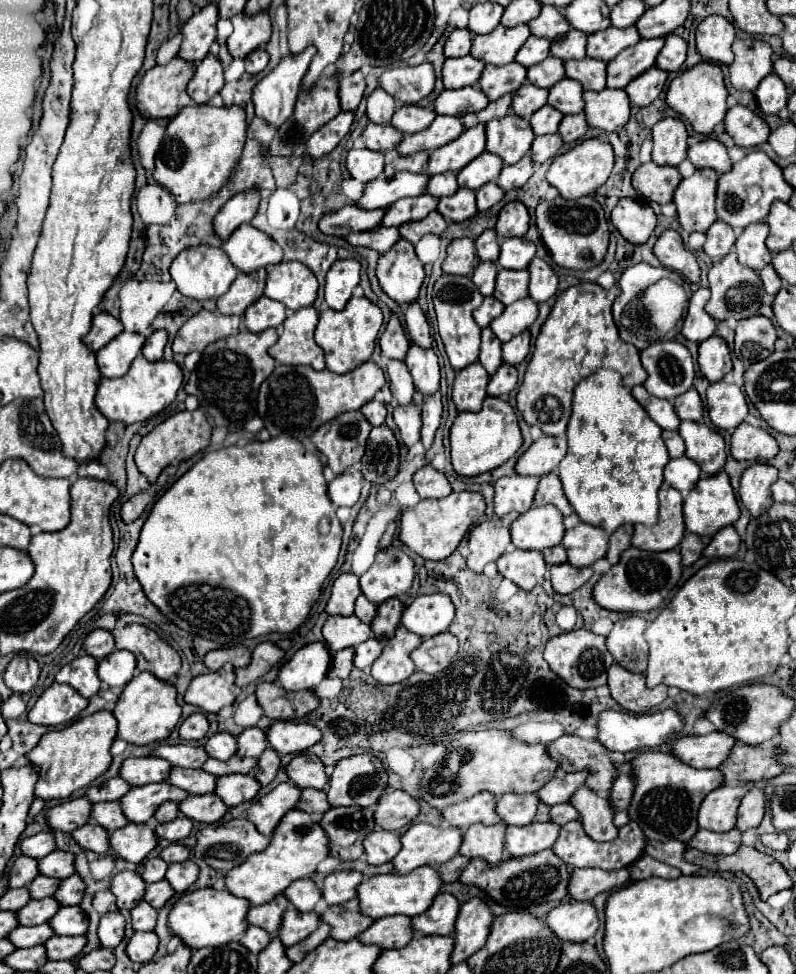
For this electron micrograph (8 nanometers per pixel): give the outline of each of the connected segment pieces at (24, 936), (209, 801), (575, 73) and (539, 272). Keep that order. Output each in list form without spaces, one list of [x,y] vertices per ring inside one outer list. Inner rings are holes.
[[[40,924],[40,926],[18,926],[8,940],[12,940],[18,948],[32,948],[38,944],[44,944],[48,938],[54,936],[54,930],[50,924]]]
[[[208,794],[208,796],[186,798],[180,804],[180,810],[186,818],[192,818],[192,820],[204,822],[204,824],[214,824],[226,816],[228,806],[216,794]]]
[[[594,58],[568,60],[564,62],[566,76],[582,82],[584,90],[604,90],[606,88],[606,62]]]
[[[532,258],[532,262],[528,264],[528,272],[530,272],[530,298],[532,300],[544,302],[556,294],[558,278],[548,262],[544,262],[542,258]]]

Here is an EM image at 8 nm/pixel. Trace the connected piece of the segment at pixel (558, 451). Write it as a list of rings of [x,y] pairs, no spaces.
[[[542,434],[532,446],[518,458],[516,472],[522,476],[544,476],[554,472],[566,456],[566,440],[558,436]]]

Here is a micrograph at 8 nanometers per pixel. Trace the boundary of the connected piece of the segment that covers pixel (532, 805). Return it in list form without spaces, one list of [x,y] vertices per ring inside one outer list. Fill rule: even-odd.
[[[536,792],[532,794],[504,794],[502,798],[498,798],[496,810],[502,816],[502,822],[506,822],[508,826],[526,826],[534,820],[536,812],[538,812],[538,804],[540,798]]]

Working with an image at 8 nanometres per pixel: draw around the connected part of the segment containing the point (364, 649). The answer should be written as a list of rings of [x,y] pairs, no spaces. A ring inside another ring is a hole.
[[[370,638],[362,644],[358,644],[356,646],[356,656],[354,656],[354,666],[360,668],[360,670],[372,666],[372,662],[380,656],[380,652],[382,652],[382,642],[376,640],[376,638]]]

